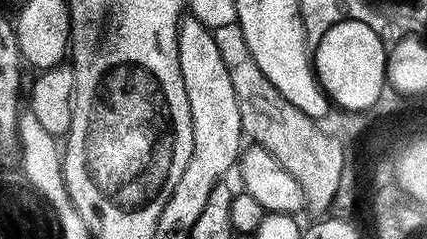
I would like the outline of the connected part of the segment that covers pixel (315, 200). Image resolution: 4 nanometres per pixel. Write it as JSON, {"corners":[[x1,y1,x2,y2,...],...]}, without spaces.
{"corners":[[238,22,231,25,224,25,214,30,215,40,217,41,217,50,220,51,222,59,225,61,225,69,229,72,229,78,233,81,233,93,237,93,237,109,241,109,241,125,243,134,252,144,264,147,289,173,293,175,293,181,301,185,303,190,303,201,306,210,312,211,315,217,323,217,330,212,335,205,335,195,338,192,338,182,341,181,342,169,345,166,343,160,344,144,338,138,330,139,325,132,319,128,320,124,309,118,293,101,285,101,281,93,261,73,261,65,253,61,253,53,249,53,249,41,245,41,245,33,241,30]]}

